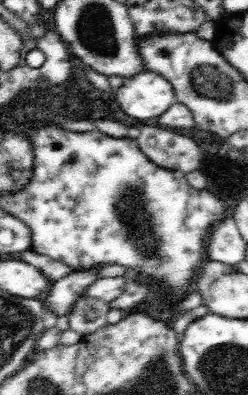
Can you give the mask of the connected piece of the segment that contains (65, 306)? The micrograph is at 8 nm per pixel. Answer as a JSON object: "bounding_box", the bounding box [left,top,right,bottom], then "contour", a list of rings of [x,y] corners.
{"bounding_box":[43,265,104,316],"contour":[[[94,265],[85,269],[75,269],[70,271],[66,276],[59,278],[57,281],[52,281],[53,286],[51,288],[50,294],[43,304],[46,309],[55,311],[59,316],[68,315],[73,308],[77,308],[80,301],[85,298],[86,290],[88,286],[94,284],[96,280],[100,278],[100,270],[104,268],[104,265]]]}

